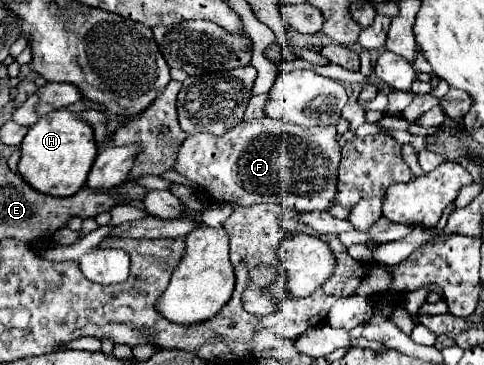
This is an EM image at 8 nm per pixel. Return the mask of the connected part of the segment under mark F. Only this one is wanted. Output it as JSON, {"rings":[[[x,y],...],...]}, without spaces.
{"rings":[[[262,117],[256,121],[242,121],[224,135],[196,133],[184,139],[178,149],[174,171],[186,177],[196,189],[202,189],[214,203],[254,205],[280,203],[296,211],[328,211],[334,205],[336,179],[340,163],[340,145],[336,141],[336,127],[300,127],[288,121]]]}

